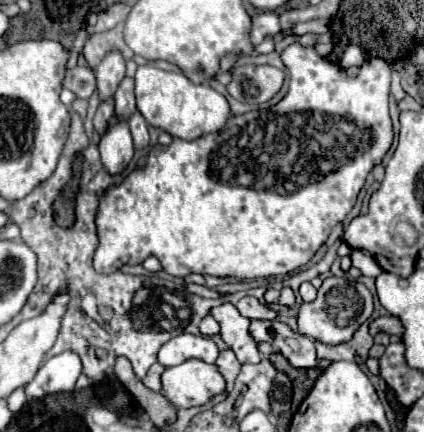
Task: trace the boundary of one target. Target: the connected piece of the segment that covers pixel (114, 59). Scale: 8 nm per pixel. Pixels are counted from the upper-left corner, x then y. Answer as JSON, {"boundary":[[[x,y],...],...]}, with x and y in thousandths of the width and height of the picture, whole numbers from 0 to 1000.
{"boundary":[[[276,116],[252,120],[238,148],[229,153],[229,204],[233,204],[238,231],[243,222],[267,222],[290,176],[295,176],[295,134],[285,130],[285,120]]]}

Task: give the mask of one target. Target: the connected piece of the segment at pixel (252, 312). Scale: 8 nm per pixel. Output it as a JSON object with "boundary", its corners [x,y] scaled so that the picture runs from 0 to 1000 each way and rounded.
{"boundary":[[[583,685],[583,690],[568,690],[559,699],[559,713],[564,722],[573,722],[573,731],[583,736],[616,736],[616,741],[649,741],[653,736],[653,722],[630,713],[625,704],[616,704],[606,690],[597,685]]]}

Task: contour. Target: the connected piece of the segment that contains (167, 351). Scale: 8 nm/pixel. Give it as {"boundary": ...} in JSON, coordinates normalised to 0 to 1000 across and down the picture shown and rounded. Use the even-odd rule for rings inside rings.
{"boundary":[[[422,773],[403,782],[375,810],[375,843],[384,847],[417,847],[446,829],[469,829],[502,843],[517,824],[512,796],[488,778],[455,778],[455,773]]]}

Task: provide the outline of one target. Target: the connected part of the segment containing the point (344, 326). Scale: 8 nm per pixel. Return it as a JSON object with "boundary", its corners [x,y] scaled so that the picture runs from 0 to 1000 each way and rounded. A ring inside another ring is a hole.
{"boundary":[[[776,639],[762,648],[748,676],[748,690],[729,704],[724,699],[710,704],[700,727],[700,764],[715,778],[729,778],[762,796],[795,801],[795,796],[823,792],[875,727],[880,727],[880,685],[861,667],[861,657],[842,648]]]}

